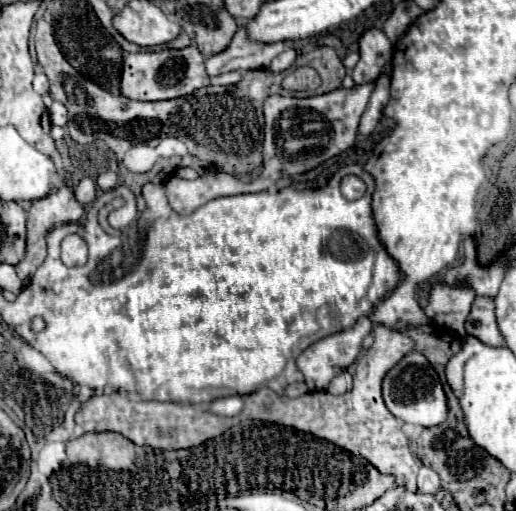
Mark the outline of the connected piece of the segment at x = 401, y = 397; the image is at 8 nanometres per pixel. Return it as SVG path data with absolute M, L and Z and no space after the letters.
M417 351L407 353L395 367L387 371L387 375L383 377L383 401L399 421L421 427L439 425L445 421L447 415L447 399L439 383L439 377L431 363Z

